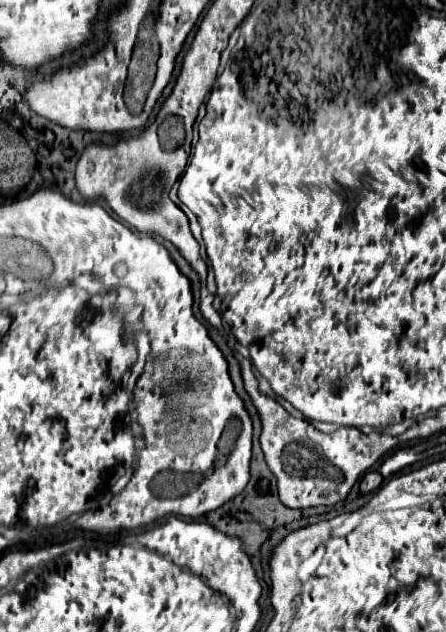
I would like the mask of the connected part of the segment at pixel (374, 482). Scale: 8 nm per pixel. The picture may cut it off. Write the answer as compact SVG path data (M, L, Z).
M369 471L363 479L361 479L361 493L375 493L383 483L383 477L379 471Z

